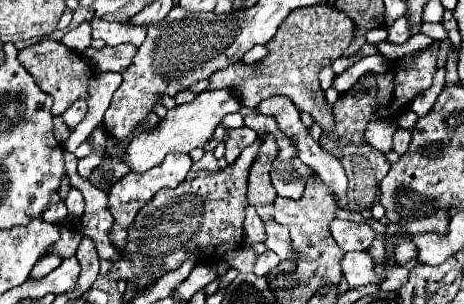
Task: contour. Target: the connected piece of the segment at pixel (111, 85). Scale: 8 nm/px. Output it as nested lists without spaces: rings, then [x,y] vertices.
[[[112,71],[96,73],[96,77],[90,81],[90,87],[88,87],[88,93],[90,93],[90,97],[88,97],[88,115],[84,117],[84,121],[76,129],[72,129],[72,135],[64,143],[66,151],[74,153],[76,147],[90,137],[94,127],[102,123],[102,117],[104,117],[104,113],[106,113],[106,109],[112,101],[114,91],[120,87],[120,83],[122,83],[120,73],[112,73]]]

